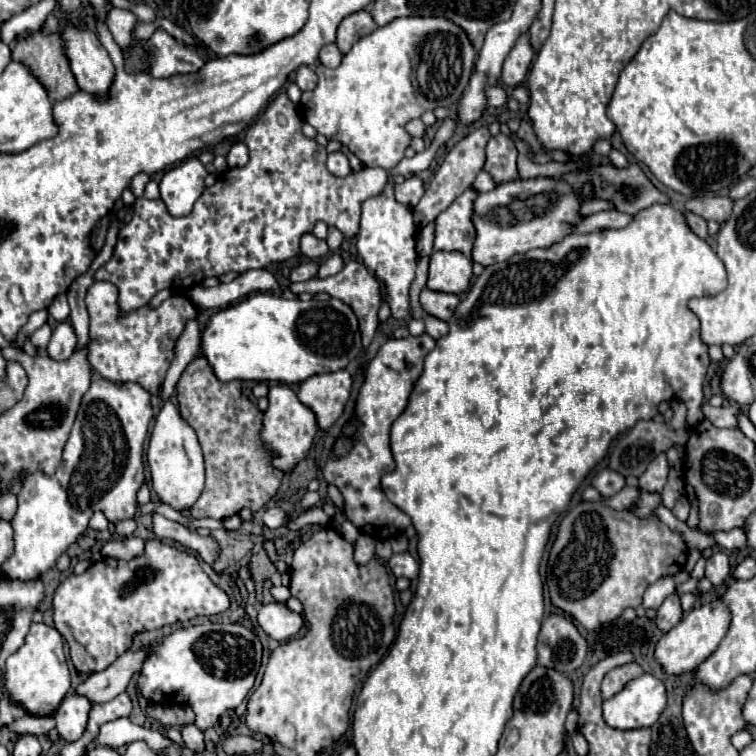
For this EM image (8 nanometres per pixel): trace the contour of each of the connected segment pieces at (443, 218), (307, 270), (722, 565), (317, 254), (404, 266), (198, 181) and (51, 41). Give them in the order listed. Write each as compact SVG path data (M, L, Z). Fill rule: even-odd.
M467 189L461 193L455 203L445 209L437 219L435 229L435 249L437 251L461 251L467 257L473 249L475 227L471 221L473 215L473 201L477 199L475 189Z
M307 261L307 263L299 263L297 267L293 267L293 271L291 271L291 281L295 283L295 281L307 281L307 279L311 279L311 277L315 277L317 275L317 271L319 271L319 265L315 263L315 261Z
M715 551L711 559L707 559L707 567L705 567L705 577L713 583L713 585L721 585L725 581L725 577L729 575L731 565L729 565L729 557L723 551Z
M313 233L301 235L301 253L309 259L323 259L329 253L329 247L323 239L317 239Z
M391 183L383 189L381 195L367 199L361 207L361 227L357 233L357 251L369 271L383 283L381 299L389 305L391 315L395 319L411 319L411 305L409 305L409 287L415 279L415 265L417 265L417 251L415 251L415 235L417 225L413 221L413 211L409 207L401 207L393 199Z
M189 157L165 171L159 181L159 191L169 215L185 217L191 213L205 189L205 177L207 169L197 157Z
M37 31L31 39L19 41L13 49L13 61L23 63L43 83L51 101L63 101L79 91L69 61L61 51L59 33L41 35Z

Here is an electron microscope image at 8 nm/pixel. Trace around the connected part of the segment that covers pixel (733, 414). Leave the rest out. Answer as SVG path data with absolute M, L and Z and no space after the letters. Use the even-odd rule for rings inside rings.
M709 403L703 405L703 415L717 427L737 427L737 409L735 407L713 407Z

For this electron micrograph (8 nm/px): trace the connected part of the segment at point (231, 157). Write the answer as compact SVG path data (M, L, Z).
M235 143L227 155L227 163L229 167L245 167L249 161L249 153L247 153L247 147L245 143Z

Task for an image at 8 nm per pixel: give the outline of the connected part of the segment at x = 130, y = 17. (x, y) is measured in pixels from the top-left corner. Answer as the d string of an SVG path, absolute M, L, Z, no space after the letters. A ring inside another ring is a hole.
M113 7L107 15L107 27L115 39L115 43L121 47L121 49L127 49L129 43L131 43L131 29L135 25L135 15L131 11L123 11L123 9L117 9Z

